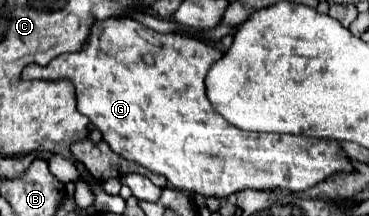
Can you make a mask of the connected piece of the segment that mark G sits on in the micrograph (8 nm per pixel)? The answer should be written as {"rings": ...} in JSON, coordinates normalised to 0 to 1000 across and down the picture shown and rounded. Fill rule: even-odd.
{"rings":[[[290,83],[252,102],[214,241],[165,250],[127,306],[79,296],[62,324],[57,370],[192,370],[209,435],[209,509],[236,537],[257,593],[268,593],[301,694],[339,741],[360,741],[398,787],[447,815],[480,880],[599,917],[653,889],[659,870],[778,870],[789,889],[816,889],[881,833],[902,796],[957,778],[913,657],[799,620],[659,611],[604,556],[604,537],[593,537],[561,463],[550,389],[561,324],[588,269],[599,269],[599,241],[539,176],[431,157],[360,83]],[[393,259],[420,269],[415,306],[398,306]]]}

